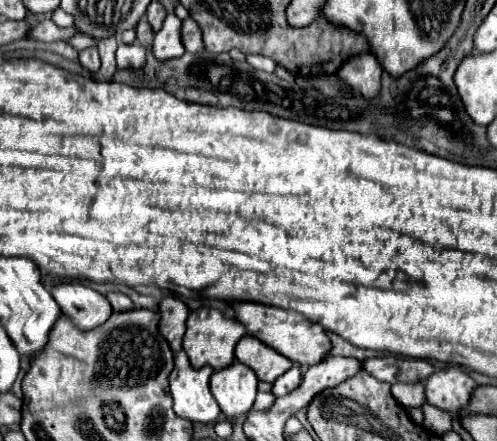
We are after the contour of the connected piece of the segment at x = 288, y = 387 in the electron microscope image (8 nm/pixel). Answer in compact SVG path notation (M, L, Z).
M292 364L292 368L290 368L288 372L284 372L280 378L276 378L274 388L272 388L272 394L274 394L274 396L286 396L286 394L292 392L294 388L298 388L300 380L302 380L300 366L298 366L298 364Z

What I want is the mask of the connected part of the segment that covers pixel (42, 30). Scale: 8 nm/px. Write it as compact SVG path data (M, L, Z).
M40 18L36 26L32 28L32 32L28 32L28 38L36 38L42 42L54 42L54 40L70 40L76 34L78 34L76 28L60 28L50 18Z

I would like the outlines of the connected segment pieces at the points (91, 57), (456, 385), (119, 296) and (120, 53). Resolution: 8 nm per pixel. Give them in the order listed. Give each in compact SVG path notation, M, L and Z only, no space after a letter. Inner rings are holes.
M86 48L78 54L78 60L84 68L96 72L100 68L100 56L98 56L98 48Z
M444 368L426 380L424 394L428 404L448 414L456 414L462 406L468 404L474 388L476 382L462 368Z
M110 292L106 298L108 298L108 302L112 304L114 312L128 312L128 310L134 308L132 300L130 300L128 296L124 296L122 292Z
M118 44L116 50L116 60L118 60L118 68L142 68L144 66L144 54L146 48L140 44Z

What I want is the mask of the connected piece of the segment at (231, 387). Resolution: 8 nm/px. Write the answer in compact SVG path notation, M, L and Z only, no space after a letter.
M234 362L232 366L212 374L210 390L220 410L228 418L236 418L252 410L252 404L258 392L258 378L252 372L252 368L240 362Z

